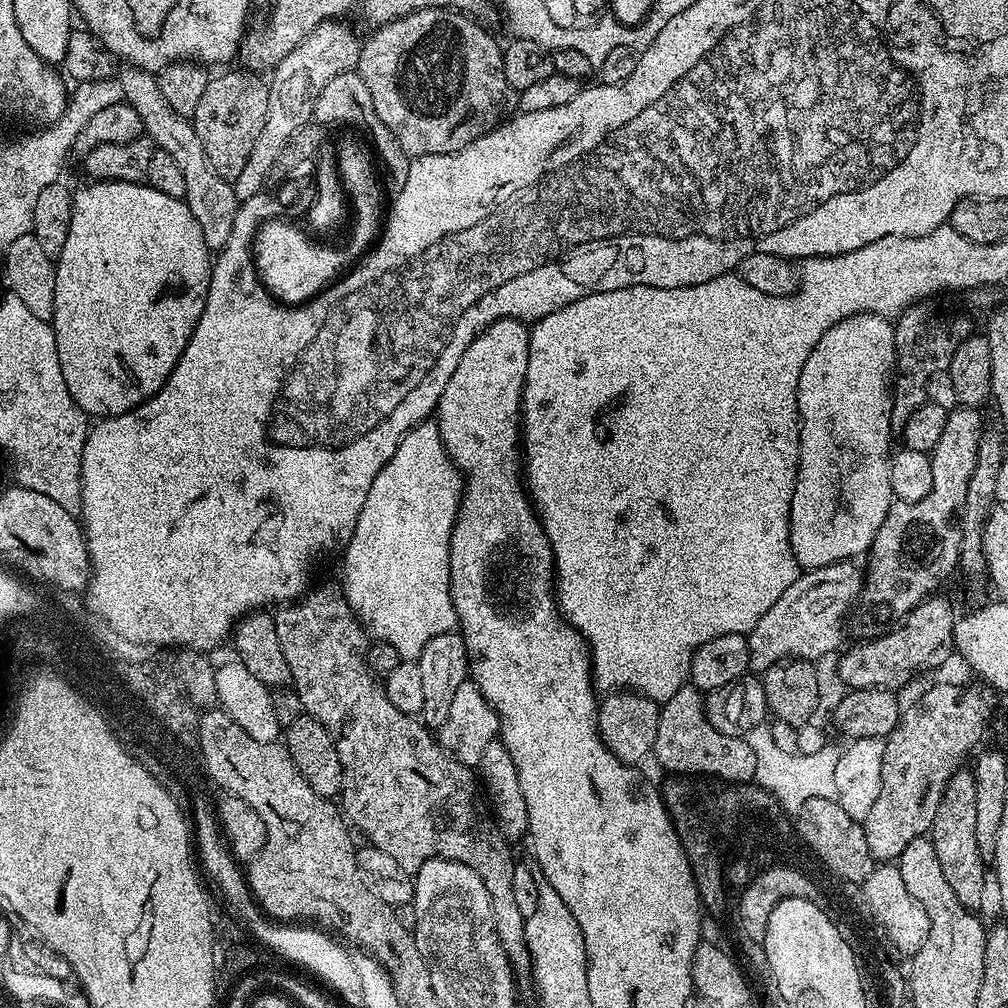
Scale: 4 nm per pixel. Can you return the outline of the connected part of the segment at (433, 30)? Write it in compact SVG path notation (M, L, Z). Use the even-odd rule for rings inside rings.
M427 8L379 25L373 32L369 40L363 41L358 71L366 90L370 90L370 98L374 98L378 118L386 122L408 157L462 150L517 111L518 93L506 82L502 44L471 15L450 8Z

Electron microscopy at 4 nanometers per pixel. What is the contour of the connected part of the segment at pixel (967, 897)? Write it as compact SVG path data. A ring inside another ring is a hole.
M957 770L948 779L946 790L936 807L930 839L934 846L934 854L938 854L938 863L942 865L942 874L946 874L946 882L950 882L950 890L954 890L962 906L973 910L979 909L979 904L984 900L984 864L986 864L986 857L978 850L975 821L974 778L971 771Z

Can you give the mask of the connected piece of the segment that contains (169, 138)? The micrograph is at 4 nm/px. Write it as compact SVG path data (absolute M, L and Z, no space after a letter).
M124 66L121 69L118 79L125 91L123 103L138 110L147 139L151 140L159 151L170 154L170 158L178 162L182 178L186 181L183 201L188 205L190 214L194 214L194 222L198 222L198 230L202 230L202 238L208 249L224 248L230 238L230 230L234 230L238 207L235 187L220 177L214 166L210 166L210 158L206 158L206 150L202 150L202 138L198 138L195 123L189 117L174 114L174 110L170 110L166 98L162 98L162 90L158 86L156 76L141 68Z

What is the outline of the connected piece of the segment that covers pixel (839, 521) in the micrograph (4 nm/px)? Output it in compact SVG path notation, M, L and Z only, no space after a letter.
M873 312L854 314L842 322L828 325L828 329L820 333L818 342L806 356L806 366L802 366L802 378L798 378L798 394L796 395L800 411L800 469L796 475L796 486L788 523L788 545L792 547L792 556L801 569L811 570L841 562L852 562L857 559L855 556L863 557L871 548L874 538L878 534L878 526L882 526L890 506L894 503L890 486L890 466L894 455L892 410L894 407L894 373L896 371L896 329L893 321L889 317L879 316Z

